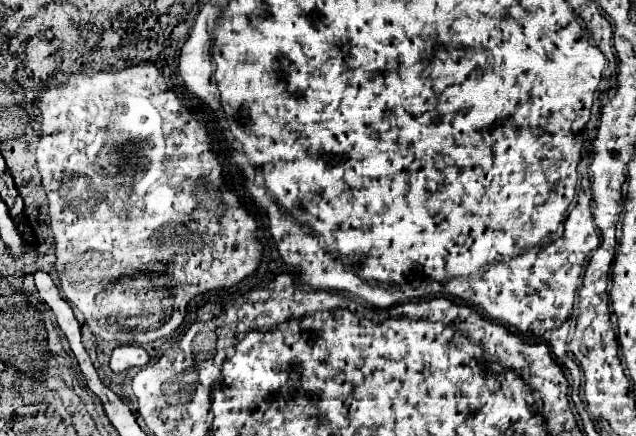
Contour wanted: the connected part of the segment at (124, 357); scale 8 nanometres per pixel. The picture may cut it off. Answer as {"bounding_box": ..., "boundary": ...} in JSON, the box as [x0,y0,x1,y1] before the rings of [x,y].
{"bounding_box":[110,346,148,374],"boundary":[[[118,346],[110,358],[110,370],[116,374],[144,364],[148,364],[148,354],[142,346]]]}

